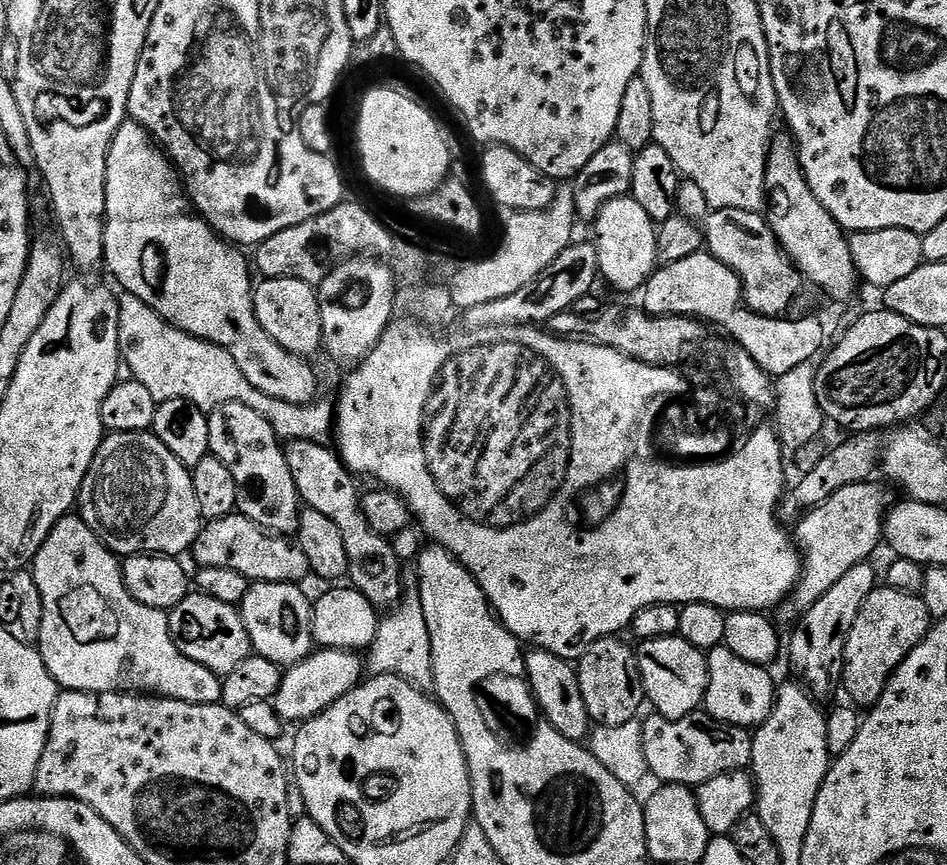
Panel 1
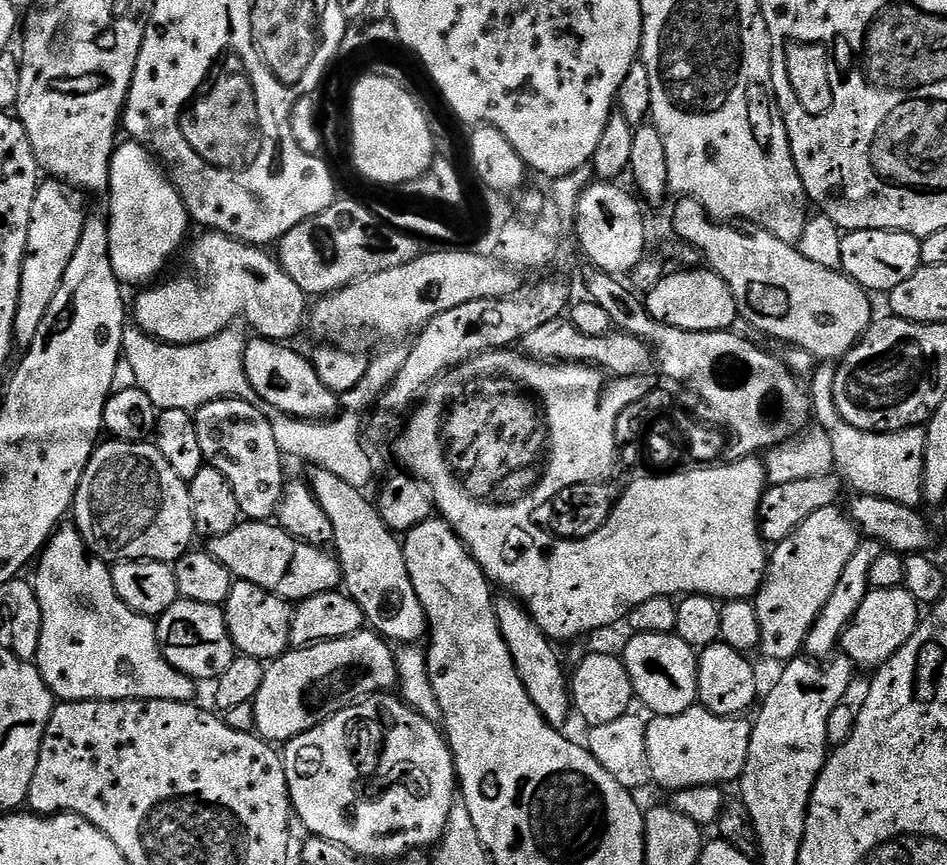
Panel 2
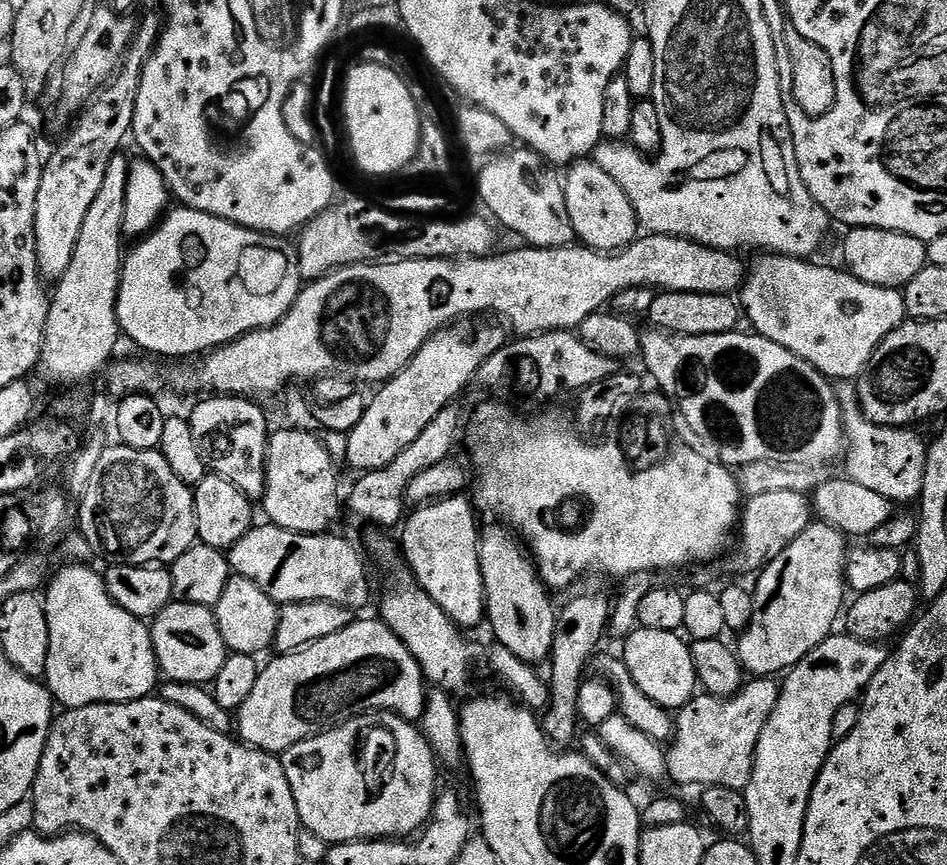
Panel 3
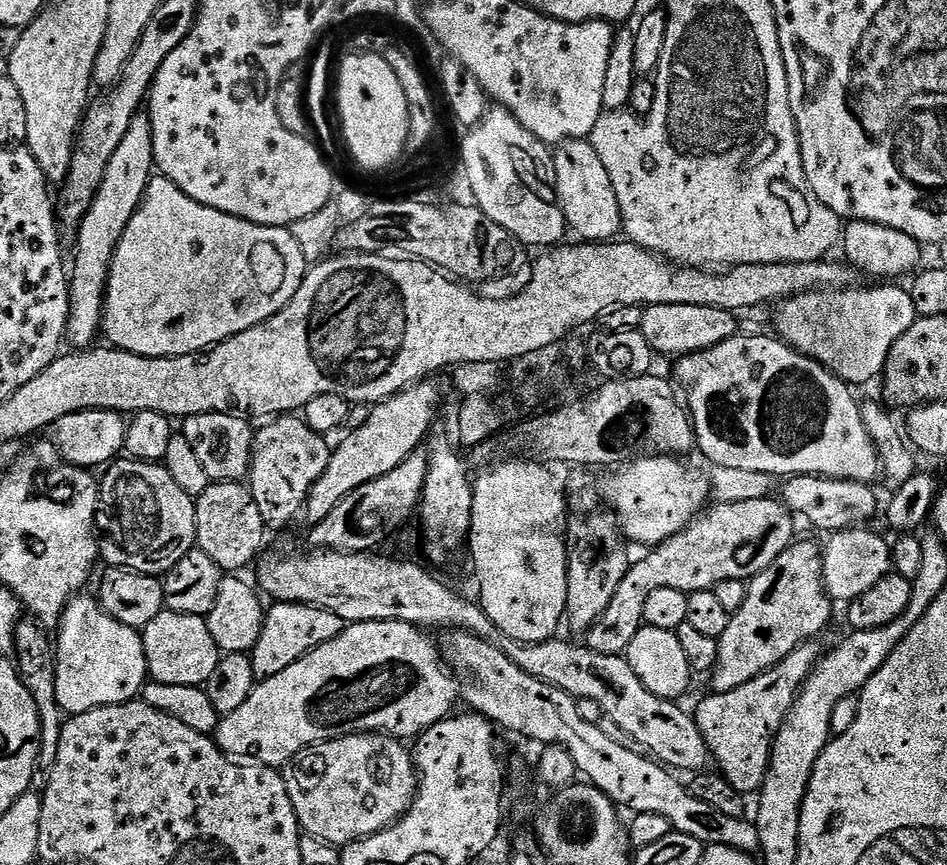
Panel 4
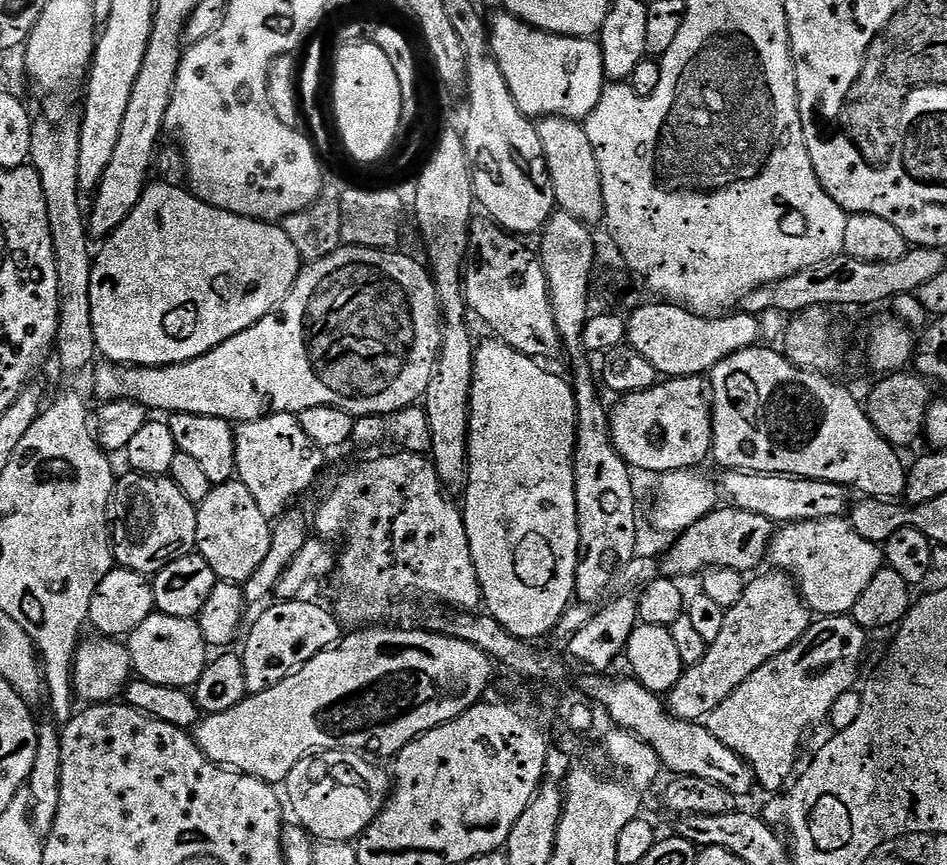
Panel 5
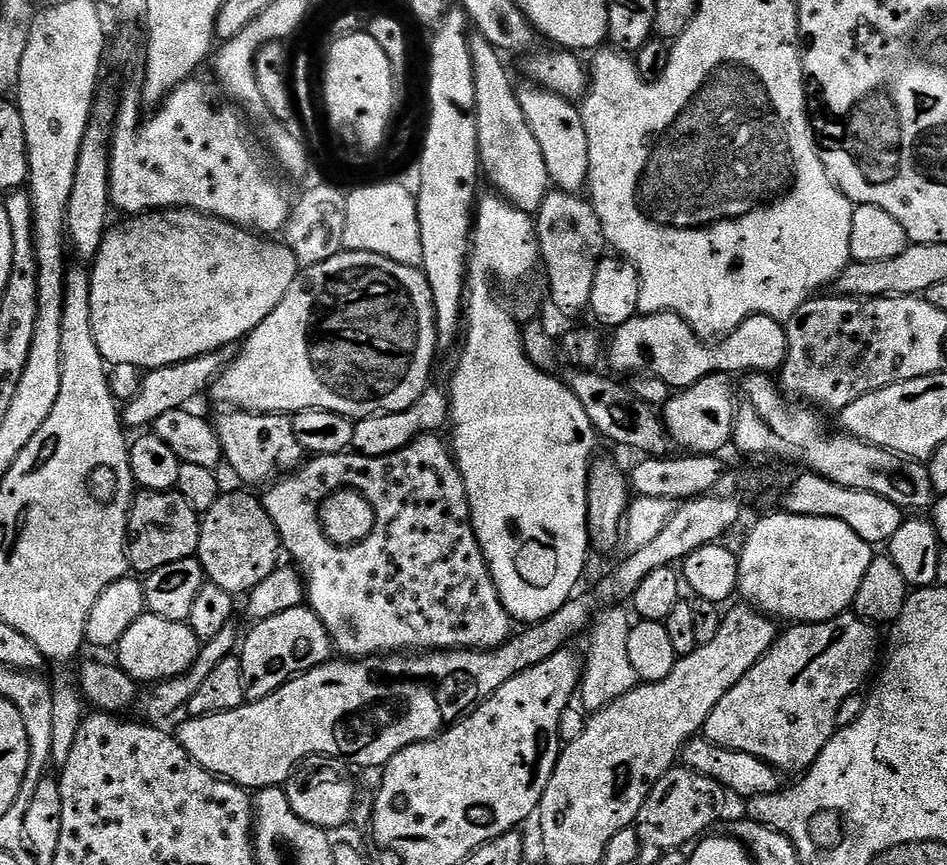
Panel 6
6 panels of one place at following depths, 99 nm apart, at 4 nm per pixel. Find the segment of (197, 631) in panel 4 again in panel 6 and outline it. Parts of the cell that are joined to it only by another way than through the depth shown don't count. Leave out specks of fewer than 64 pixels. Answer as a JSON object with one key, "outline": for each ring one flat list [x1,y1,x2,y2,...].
{"outline":[[145,614,138,618,138,622,134,622,134,626,130,626,130,630,126,630,126,634,122,634,120,643,114,649,114,655,117,656,115,659,118,667,130,674,132,680,161,682,189,671,198,658,201,645,202,641,196,637,187,622]]}

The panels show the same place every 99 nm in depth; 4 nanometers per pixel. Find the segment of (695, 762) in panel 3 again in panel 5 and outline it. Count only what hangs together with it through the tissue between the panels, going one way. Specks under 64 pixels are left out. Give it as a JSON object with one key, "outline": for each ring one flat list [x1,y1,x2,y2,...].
{"outline":[[848,614,813,619,801,640,794,642,794,646,790,646,782,654,770,658,770,662,758,666,758,670,754,670,754,674,750,674,750,678,746,678,746,682,742,682,742,686,738,686,734,694,730,694,730,698,710,710,710,714,702,721,704,727,710,730,710,734,714,734,714,738,718,738,718,742,730,746,734,754,741,756,751,766,761,789,764,787,768,794,779,793,797,771,796,759,800,756,804,735,811,728,827,721,830,706,834,706,843,692,851,692,857,687,856,675,860,672,860,663,868,648,868,636,865,628]]}

